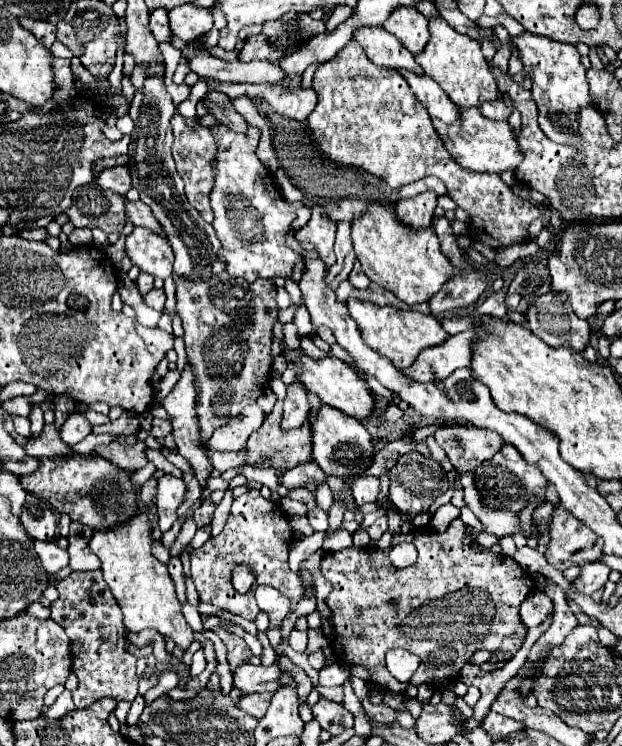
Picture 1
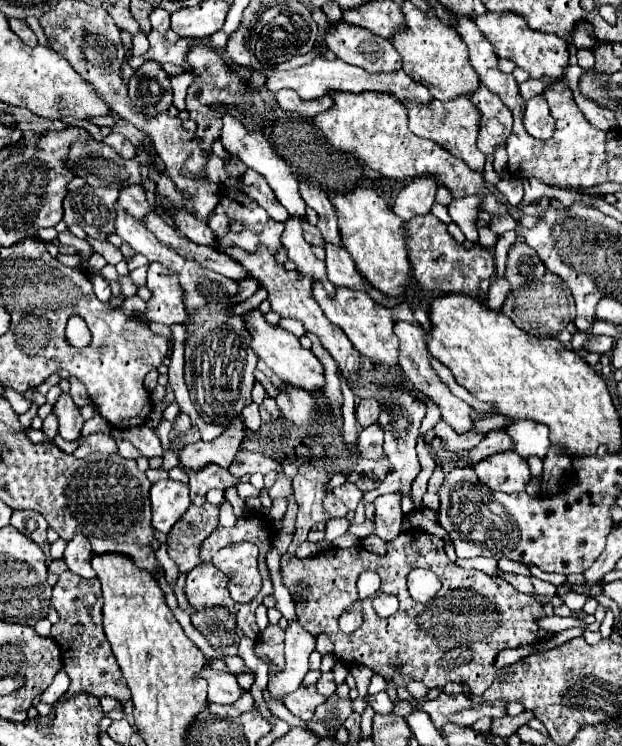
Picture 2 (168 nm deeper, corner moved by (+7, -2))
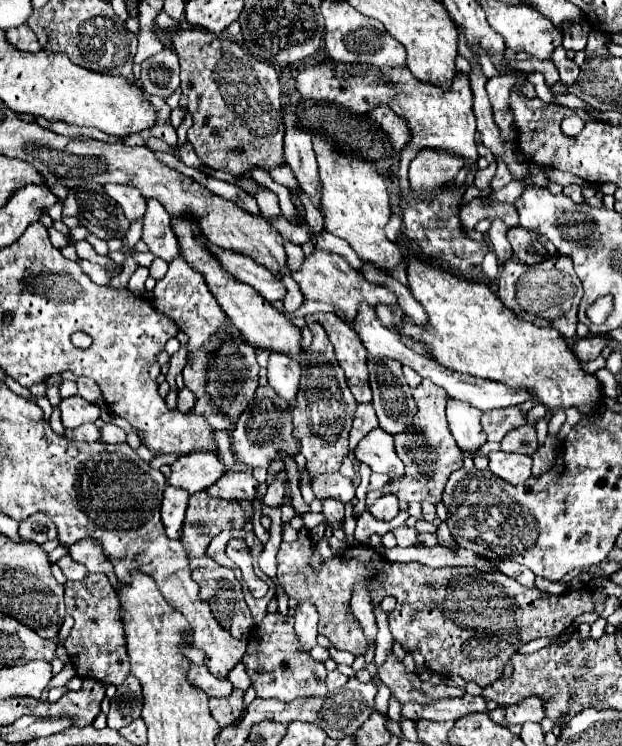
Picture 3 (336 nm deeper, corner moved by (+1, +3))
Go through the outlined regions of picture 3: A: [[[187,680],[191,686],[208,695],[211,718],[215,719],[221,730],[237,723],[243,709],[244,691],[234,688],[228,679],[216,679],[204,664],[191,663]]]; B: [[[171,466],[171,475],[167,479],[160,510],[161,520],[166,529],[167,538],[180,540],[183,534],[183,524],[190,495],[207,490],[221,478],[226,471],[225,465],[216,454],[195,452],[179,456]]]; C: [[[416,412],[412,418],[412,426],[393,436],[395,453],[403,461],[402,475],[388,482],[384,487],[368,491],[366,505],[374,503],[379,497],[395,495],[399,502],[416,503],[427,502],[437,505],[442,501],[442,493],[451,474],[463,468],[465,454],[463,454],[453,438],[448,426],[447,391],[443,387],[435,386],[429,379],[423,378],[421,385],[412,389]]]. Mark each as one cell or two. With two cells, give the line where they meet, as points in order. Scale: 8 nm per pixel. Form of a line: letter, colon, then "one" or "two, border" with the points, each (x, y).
A: two, border (233, 687), (227, 696), (208, 697)
B: two, border (167, 483), (183, 489), (189, 496)
C: one

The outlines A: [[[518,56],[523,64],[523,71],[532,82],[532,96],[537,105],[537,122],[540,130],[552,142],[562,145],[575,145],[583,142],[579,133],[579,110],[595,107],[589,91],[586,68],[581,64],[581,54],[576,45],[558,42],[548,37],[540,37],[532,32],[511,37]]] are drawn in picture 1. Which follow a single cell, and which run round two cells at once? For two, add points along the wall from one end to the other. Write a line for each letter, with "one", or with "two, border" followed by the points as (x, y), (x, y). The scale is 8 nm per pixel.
A: one

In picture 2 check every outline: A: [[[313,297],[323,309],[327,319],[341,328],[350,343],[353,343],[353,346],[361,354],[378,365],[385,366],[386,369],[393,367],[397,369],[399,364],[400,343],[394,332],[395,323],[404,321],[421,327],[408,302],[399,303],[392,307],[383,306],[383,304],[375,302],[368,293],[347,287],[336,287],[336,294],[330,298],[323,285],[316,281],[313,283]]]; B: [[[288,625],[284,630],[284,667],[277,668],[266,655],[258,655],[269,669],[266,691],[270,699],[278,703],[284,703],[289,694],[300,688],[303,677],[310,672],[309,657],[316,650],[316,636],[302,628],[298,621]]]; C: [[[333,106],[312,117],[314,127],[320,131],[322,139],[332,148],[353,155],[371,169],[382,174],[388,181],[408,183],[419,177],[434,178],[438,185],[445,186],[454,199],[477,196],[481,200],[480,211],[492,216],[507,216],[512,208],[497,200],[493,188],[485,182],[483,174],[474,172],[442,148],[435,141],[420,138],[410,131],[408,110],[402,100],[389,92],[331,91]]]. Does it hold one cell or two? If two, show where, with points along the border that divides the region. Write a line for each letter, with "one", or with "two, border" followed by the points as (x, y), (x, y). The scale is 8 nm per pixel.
A: one
B: one
C: one

